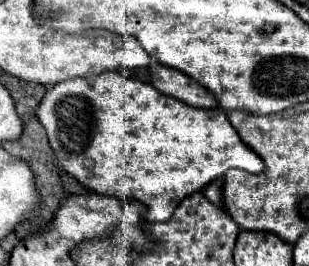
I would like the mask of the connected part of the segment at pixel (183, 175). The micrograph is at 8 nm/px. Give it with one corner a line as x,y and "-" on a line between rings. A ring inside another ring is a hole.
108,71
108,73
100,73
96,77
90,77
90,79
70,79
70,81
62,81
62,83
56,83
54,87
50,87
44,95
44,99
40,101
38,105
38,119
40,123
44,125
46,129
46,135
48,135
48,141
50,141
50,147
56,155
56,161
80,183
84,185
86,189
90,191
96,191
100,195
110,195
110,197
118,197
120,201
128,203
128,201
138,201
142,205
146,205
146,213
142,215
144,219
148,221
168,221
174,213
174,209
178,207
178,201
182,201
188,193
194,193
194,191
202,191
210,181
214,181
216,177
222,177
228,169
236,167
236,169
244,169
244,171
250,171
250,173
262,173
264,171
264,163
262,159
248,147
242,143
242,139
238,137
236,129
230,125
226,113
222,109
196,109
196,107
190,107
174,97
168,97
164,93
160,93
158,89
154,89
150,83
142,83
140,79
130,79
118,71

